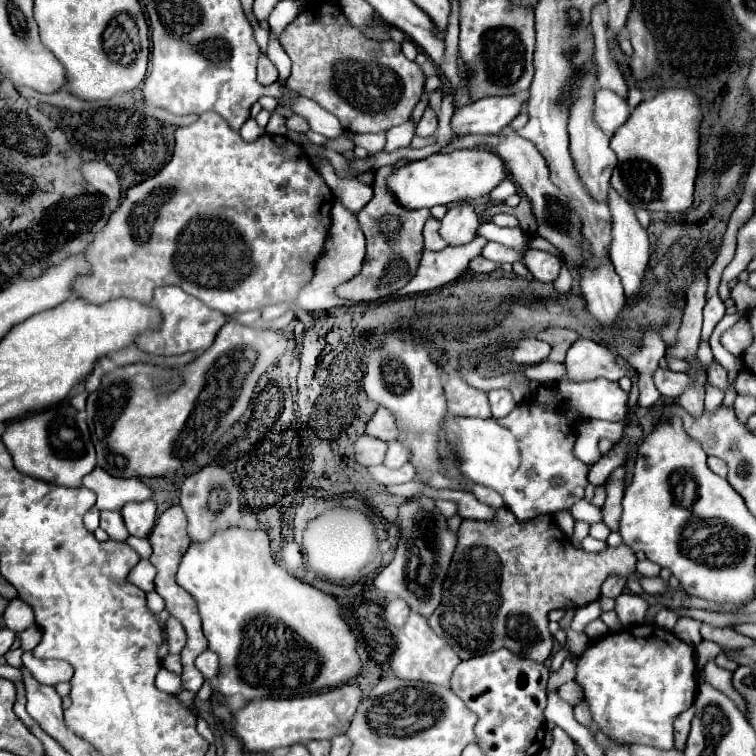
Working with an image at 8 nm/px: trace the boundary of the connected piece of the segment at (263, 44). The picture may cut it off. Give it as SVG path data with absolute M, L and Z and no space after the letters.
M252 16L252 18L248 18L248 20L250 20L250 24L254 26L254 36L256 36L256 42L258 42L260 50L266 54L266 52L268 52L268 42L270 42L268 30L262 30L262 28L258 26L258 22L256 22L256 18L254 18L254 16Z

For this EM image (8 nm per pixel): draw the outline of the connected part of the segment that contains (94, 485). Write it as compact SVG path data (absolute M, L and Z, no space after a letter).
M100 466L84 476L82 486L96 492L98 510L120 510L128 502L144 502L152 498L152 490L138 478L116 478Z

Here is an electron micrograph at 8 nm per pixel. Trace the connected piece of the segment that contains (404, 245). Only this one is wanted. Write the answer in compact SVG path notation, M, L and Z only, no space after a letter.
M384 166L376 170L374 198L356 214L366 236L366 258L362 272L348 284L338 288L338 296L352 302L374 302L380 298L394 296L408 280L416 274L418 262L422 258L422 226L430 216L430 210L406 210L394 202L386 192L386 176L394 172L394 166Z

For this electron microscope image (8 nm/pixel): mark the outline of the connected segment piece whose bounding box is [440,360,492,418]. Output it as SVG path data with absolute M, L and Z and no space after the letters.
M441 360L440 365L447 374L444 393L448 398L448 412L464 418L490 418L486 392L472 388L448 360Z

